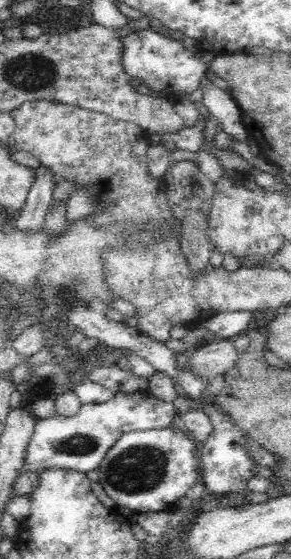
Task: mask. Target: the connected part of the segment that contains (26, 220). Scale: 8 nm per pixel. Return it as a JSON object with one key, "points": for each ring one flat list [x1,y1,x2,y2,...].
{"points":[[40,165,35,181,28,191,26,203,16,219,17,230,39,231,43,227,45,213,52,199,53,182,49,168]]}

